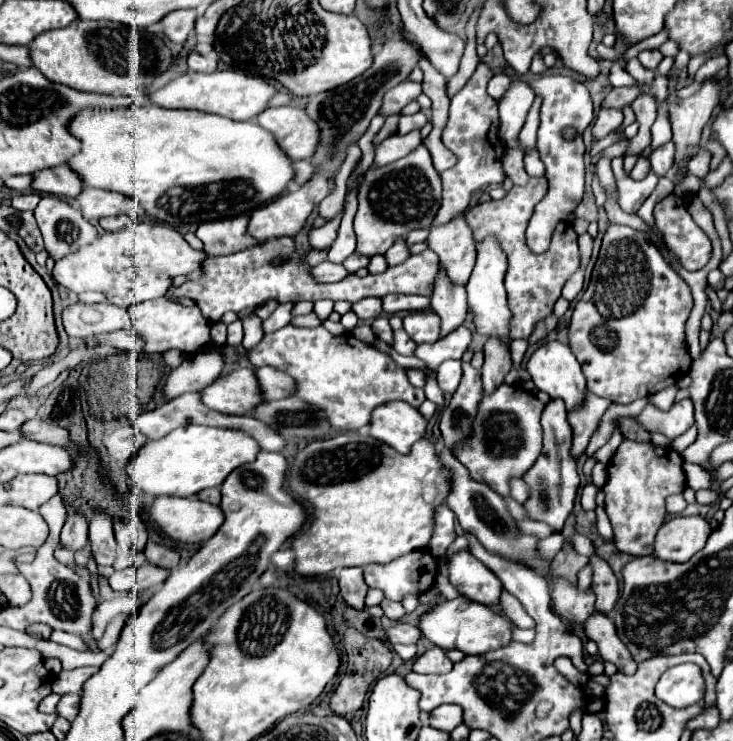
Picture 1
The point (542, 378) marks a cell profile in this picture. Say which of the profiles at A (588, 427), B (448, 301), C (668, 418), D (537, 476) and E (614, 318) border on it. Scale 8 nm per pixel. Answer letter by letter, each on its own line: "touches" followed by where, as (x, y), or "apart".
A: touches (582, 406)
B: apart
C: apart
D: touches (563, 403)
E: touches (580, 365)

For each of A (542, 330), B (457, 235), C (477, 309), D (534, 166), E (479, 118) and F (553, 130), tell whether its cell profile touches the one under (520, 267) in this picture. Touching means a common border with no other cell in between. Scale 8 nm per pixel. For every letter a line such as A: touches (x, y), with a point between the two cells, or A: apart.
A: touches (537, 324)
B: touches (470, 229)
C: touches (503, 278)
D: touches (524, 166)
E: touches (502, 162)
F: touches (530, 218)

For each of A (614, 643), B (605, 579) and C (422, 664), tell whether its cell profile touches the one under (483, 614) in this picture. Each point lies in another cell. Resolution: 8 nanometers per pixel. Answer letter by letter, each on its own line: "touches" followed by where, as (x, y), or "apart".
A: apart
B: apart
C: touches (440, 648)

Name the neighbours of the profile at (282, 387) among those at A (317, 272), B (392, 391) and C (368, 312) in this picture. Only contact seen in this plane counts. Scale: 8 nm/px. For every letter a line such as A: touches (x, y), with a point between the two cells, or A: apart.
A: apart
B: touches (279, 372)
C: apart

